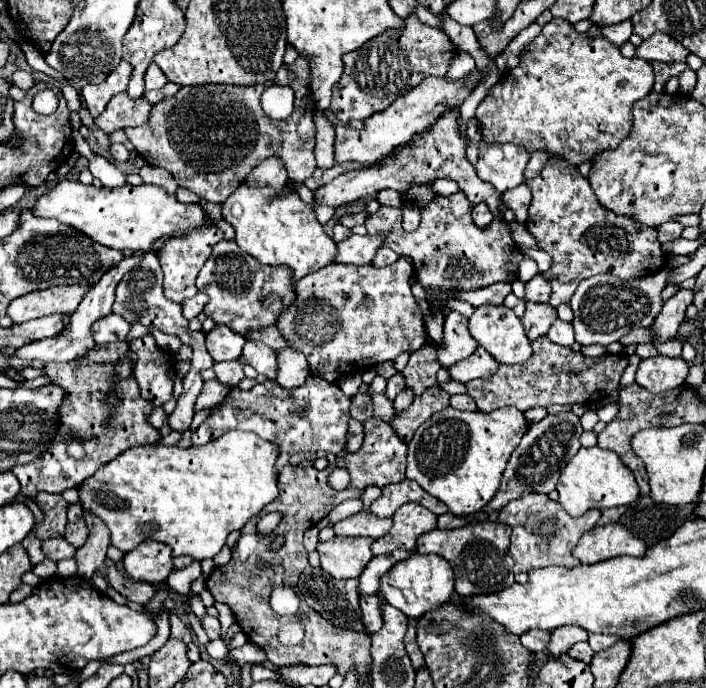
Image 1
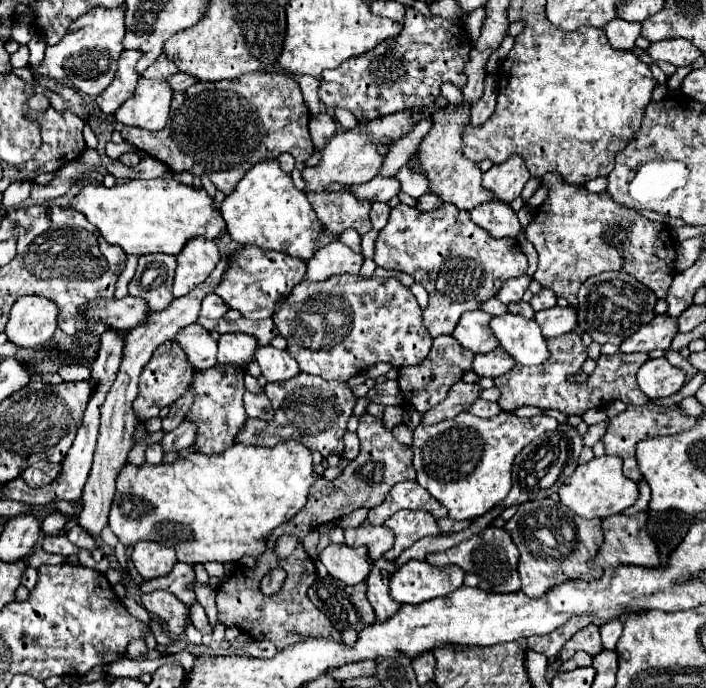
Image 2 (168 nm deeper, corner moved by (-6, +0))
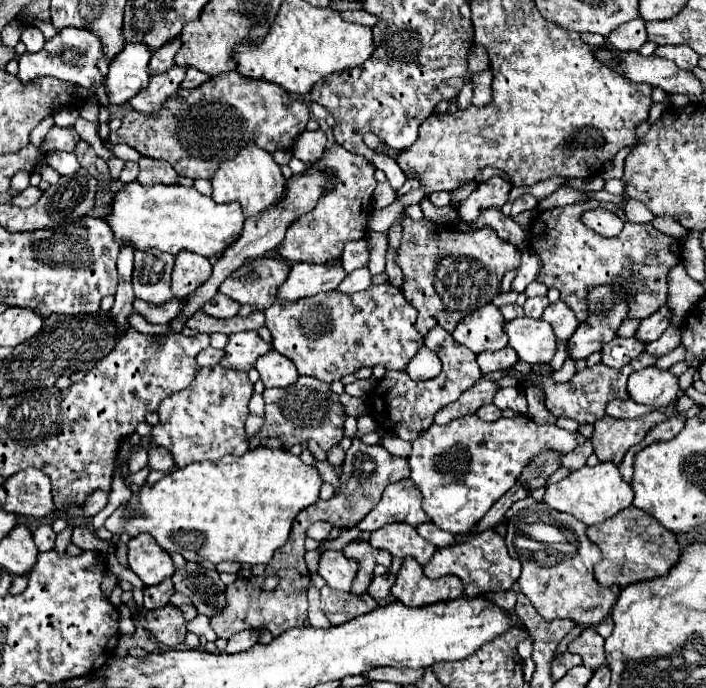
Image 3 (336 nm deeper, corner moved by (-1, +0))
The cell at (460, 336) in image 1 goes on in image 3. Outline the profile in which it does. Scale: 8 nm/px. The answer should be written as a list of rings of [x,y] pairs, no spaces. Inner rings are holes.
[[[489,303],[481,307],[481,311],[467,315],[455,327],[453,337],[457,343],[469,347],[473,353],[497,351],[507,347],[503,325],[505,325],[505,319],[501,311],[493,303]]]

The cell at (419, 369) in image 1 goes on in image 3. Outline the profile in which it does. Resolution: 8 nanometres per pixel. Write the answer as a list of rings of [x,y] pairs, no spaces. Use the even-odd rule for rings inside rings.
[[[433,327],[425,337],[425,347],[435,351],[437,357],[443,363],[443,369],[437,377],[429,381],[413,381],[405,371],[387,371],[383,379],[379,379],[369,393],[371,403],[371,417],[379,423],[381,429],[395,433],[403,441],[413,441],[421,431],[427,431],[433,425],[433,415],[443,409],[447,403],[453,403],[461,397],[463,391],[473,387],[483,375],[477,367],[475,353],[467,347],[459,345],[451,333],[447,333],[443,327]]]

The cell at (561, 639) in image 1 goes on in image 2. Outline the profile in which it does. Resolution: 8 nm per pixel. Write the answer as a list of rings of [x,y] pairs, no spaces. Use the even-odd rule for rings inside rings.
[[[590,623],[588,627],[584,627],[584,629],[580,629],[578,633],[574,633],[574,635],[564,643],[564,647],[562,647],[562,651],[560,651],[560,661],[566,663],[576,651],[586,651],[586,653],[590,653],[592,657],[602,651],[598,625]]]

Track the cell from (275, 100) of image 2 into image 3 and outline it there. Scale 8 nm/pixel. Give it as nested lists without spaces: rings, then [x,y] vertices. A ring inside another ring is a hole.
[[[229,71],[209,79],[197,89],[175,91],[161,105],[157,115],[129,111],[123,117],[119,131],[109,133],[109,141],[125,143],[137,149],[143,157],[169,161],[181,177],[211,179],[217,165],[235,157],[249,141],[255,141],[269,153],[289,149],[295,137],[305,131],[307,121],[307,105],[291,97],[285,89]]]

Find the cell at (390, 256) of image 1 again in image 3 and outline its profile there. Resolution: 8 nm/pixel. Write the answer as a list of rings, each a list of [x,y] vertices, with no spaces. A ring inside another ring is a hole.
[[[361,267],[361,269],[355,269],[353,273],[349,273],[341,285],[337,287],[339,293],[355,293],[355,291],[363,291],[363,289],[369,289],[371,287],[371,275],[369,275],[369,269],[367,267]]]

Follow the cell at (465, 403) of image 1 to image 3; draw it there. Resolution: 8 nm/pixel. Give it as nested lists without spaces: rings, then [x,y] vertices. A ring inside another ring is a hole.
[[[483,405],[477,415],[483,419],[483,421],[497,421],[501,419],[501,409],[497,405]]]

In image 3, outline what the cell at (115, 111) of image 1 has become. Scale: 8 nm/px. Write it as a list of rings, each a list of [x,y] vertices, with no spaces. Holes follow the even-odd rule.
[[[173,65],[169,71],[161,73],[161,75],[153,75],[149,85],[145,89],[141,89],[129,103],[135,111],[139,113],[155,113],[161,103],[179,89],[179,83],[185,79],[185,71],[189,67],[181,67],[181,65]]]

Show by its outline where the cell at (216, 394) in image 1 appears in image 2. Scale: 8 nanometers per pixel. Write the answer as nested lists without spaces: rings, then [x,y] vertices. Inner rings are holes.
[[[216,365],[212,369],[206,369],[202,375],[194,379],[194,403],[188,411],[186,419],[194,421],[198,425],[198,437],[196,447],[200,453],[222,453],[234,443],[234,435],[240,431],[240,427],[246,421],[242,395],[246,391],[244,387],[244,369],[240,367],[224,367]]]

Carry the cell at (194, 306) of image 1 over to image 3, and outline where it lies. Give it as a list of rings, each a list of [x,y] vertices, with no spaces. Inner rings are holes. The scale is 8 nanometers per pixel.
[[[217,293],[209,303],[203,305],[203,311],[205,311],[207,315],[211,315],[211,317],[221,317],[221,319],[225,319],[225,317],[235,317],[235,315],[239,313],[239,309],[241,309],[241,303],[233,303],[233,299],[229,299],[229,297],[221,295],[221,293]]]

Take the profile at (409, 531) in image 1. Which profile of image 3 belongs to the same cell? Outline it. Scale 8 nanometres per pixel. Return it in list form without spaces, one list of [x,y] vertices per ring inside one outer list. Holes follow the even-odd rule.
[[[391,523],[381,527],[379,531],[373,531],[369,537],[369,545],[375,549],[389,551],[393,557],[391,571],[397,573],[405,557],[413,557],[417,563],[429,563],[433,553],[437,551],[435,545],[427,543],[415,527],[409,527],[407,523]]]

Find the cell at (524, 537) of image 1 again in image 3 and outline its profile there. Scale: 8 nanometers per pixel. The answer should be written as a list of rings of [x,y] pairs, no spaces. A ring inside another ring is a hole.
[[[535,503],[529,509],[523,509],[517,517],[513,517],[507,525],[505,543],[509,549],[509,555],[521,561],[521,593],[533,603],[535,611],[545,619],[571,619],[577,625],[585,627],[597,627],[609,613],[611,607],[619,595],[619,589],[601,587],[595,581],[593,567],[601,561],[601,551],[597,545],[593,545],[585,535],[585,525],[569,515],[551,511],[545,503]],[[545,521],[545,523],[559,523],[565,521],[563,535],[567,535],[565,543],[551,543],[551,549],[547,549],[545,543],[539,543],[523,533],[523,525]]]

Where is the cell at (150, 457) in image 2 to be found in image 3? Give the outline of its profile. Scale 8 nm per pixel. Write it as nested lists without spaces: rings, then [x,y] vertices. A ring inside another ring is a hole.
[[[147,449],[135,451],[135,453],[131,455],[127,467],[129,467],[129,473],[137,473],[137,471],[141,471],[143,467],[147,467]]]

